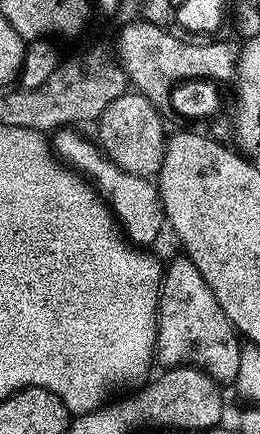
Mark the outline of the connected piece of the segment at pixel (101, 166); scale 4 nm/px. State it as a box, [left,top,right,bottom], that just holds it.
[54,128,162,243]

